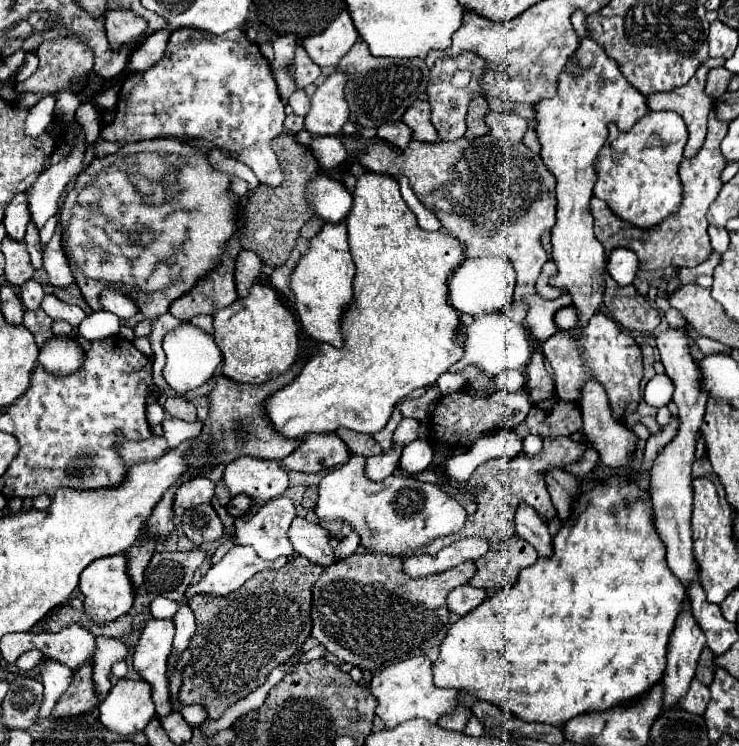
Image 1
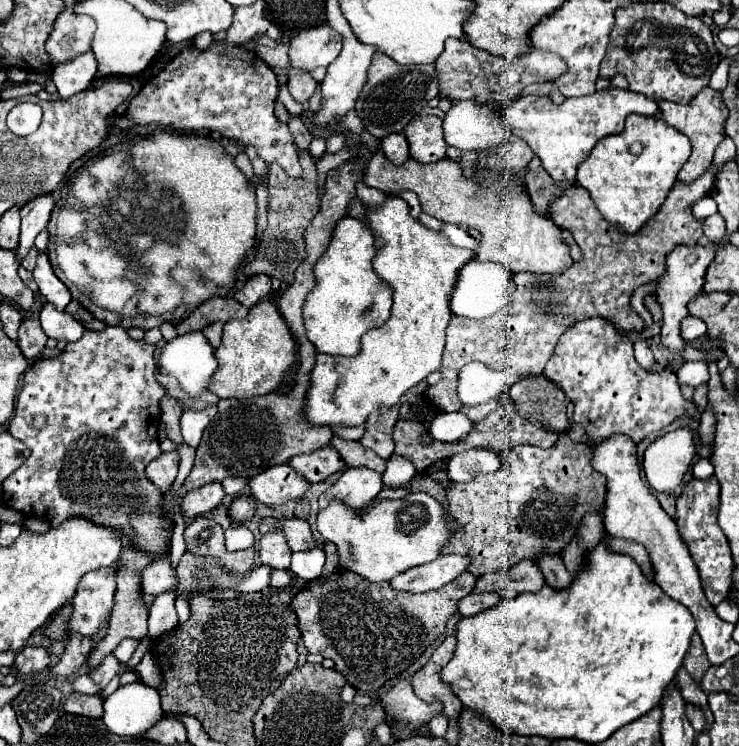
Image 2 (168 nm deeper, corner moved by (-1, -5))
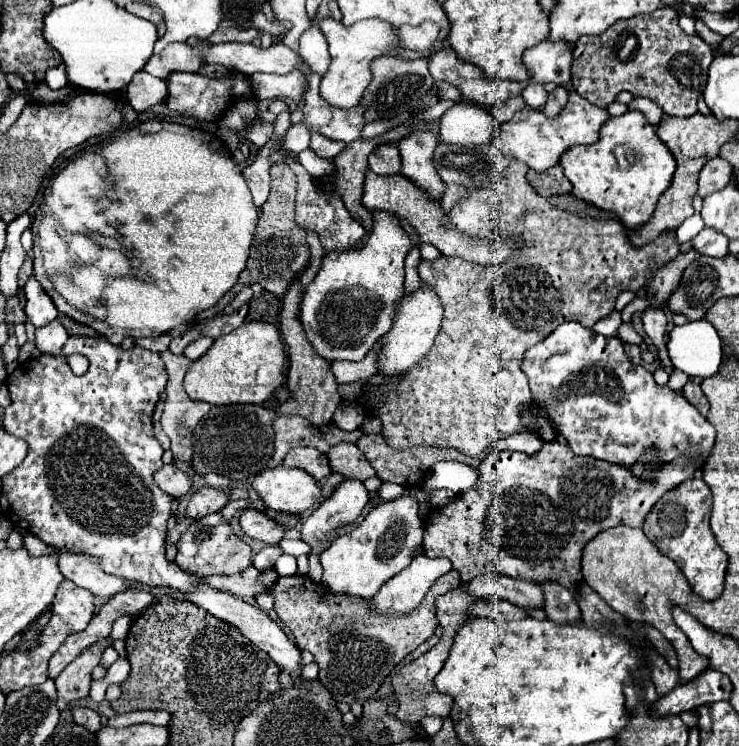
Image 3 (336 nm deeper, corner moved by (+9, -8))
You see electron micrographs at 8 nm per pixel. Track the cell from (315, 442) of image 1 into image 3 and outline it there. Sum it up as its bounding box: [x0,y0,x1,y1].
[284,447,332,481]

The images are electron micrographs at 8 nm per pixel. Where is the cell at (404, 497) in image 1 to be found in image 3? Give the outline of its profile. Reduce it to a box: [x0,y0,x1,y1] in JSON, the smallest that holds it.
[320,495,424,599]

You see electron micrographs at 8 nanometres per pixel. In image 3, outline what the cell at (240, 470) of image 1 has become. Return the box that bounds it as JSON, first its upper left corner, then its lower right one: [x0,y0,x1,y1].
[252,465,320,513]

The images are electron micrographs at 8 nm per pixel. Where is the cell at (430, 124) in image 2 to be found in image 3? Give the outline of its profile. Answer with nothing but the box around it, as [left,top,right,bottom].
[398,129,444,199]

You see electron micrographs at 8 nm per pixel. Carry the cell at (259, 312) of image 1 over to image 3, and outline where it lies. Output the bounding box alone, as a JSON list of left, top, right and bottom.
[184,321,286,405]

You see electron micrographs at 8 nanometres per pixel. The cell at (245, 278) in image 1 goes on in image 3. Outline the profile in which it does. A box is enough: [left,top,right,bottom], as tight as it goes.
[224,287,252,313]

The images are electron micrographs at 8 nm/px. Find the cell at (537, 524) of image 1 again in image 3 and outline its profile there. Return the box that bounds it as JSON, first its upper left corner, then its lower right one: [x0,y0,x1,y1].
[542,581,580,623]

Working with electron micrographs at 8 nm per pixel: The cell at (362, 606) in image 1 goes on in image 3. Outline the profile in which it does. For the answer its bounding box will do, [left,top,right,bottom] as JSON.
[270,571,458,705]

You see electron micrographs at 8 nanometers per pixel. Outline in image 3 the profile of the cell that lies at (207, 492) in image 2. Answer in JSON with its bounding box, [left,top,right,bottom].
[186,487,228,519]

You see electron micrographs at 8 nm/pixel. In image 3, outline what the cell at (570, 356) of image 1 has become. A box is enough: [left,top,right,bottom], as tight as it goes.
[522,321,716,467]

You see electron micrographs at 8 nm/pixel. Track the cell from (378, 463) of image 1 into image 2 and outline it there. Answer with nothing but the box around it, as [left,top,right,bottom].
[318,468,382,510]

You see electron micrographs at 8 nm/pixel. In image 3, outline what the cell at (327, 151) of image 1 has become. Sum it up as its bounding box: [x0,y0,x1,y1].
[310,133,346,159]

